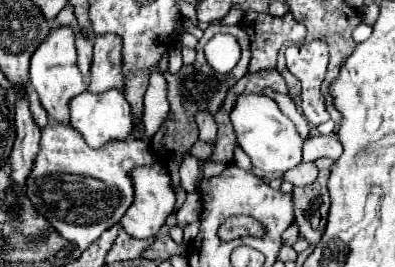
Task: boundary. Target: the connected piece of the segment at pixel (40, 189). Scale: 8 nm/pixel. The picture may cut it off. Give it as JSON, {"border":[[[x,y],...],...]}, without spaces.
{"border":[[[49,122],[41,130],[39,148],[33,170],[25,182],[25,194],[35,210],[45,216],[63,238],[77,242],[81,250],[91,246],[109,226],[117,224],[133,202],[129,170],[155,162],[147,140],[115,140],[101,148],[89,148],[73,128],[59,122]]]}

